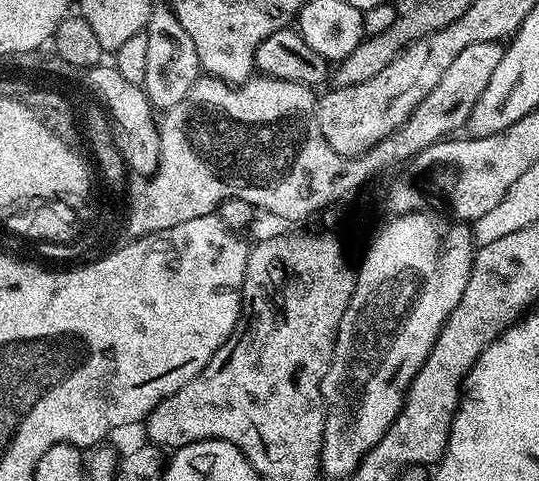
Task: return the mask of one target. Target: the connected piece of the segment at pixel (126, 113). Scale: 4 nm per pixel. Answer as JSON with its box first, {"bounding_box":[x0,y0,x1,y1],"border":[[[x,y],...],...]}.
{"bounding_box":[87,65,160,177],"border":[[[101,65],[87,68],[88,83],[97,91],[99,102],[106,108],[116,133],[116,142],[127,170],[136,175],[151,177],[160,168],[160,129],[158,115],[143,86],[127,79],[116,67]]]}

